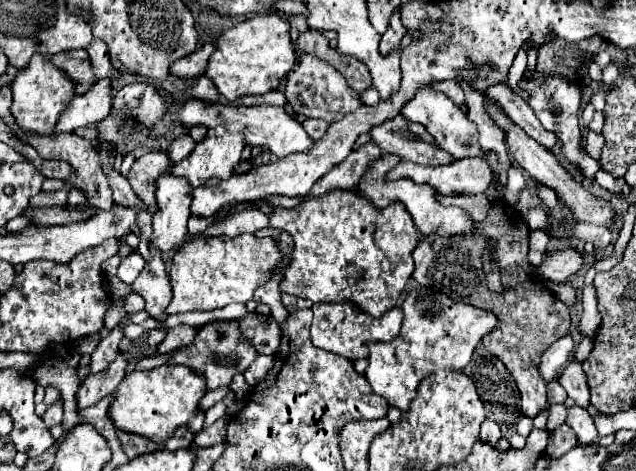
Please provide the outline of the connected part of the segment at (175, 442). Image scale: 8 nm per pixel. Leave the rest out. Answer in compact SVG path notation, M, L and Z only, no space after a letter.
M179 427L173 437L169 437L169 449L167 451L177 451L181 447L189 447L193 443L193 433L189 431L189 427Z

